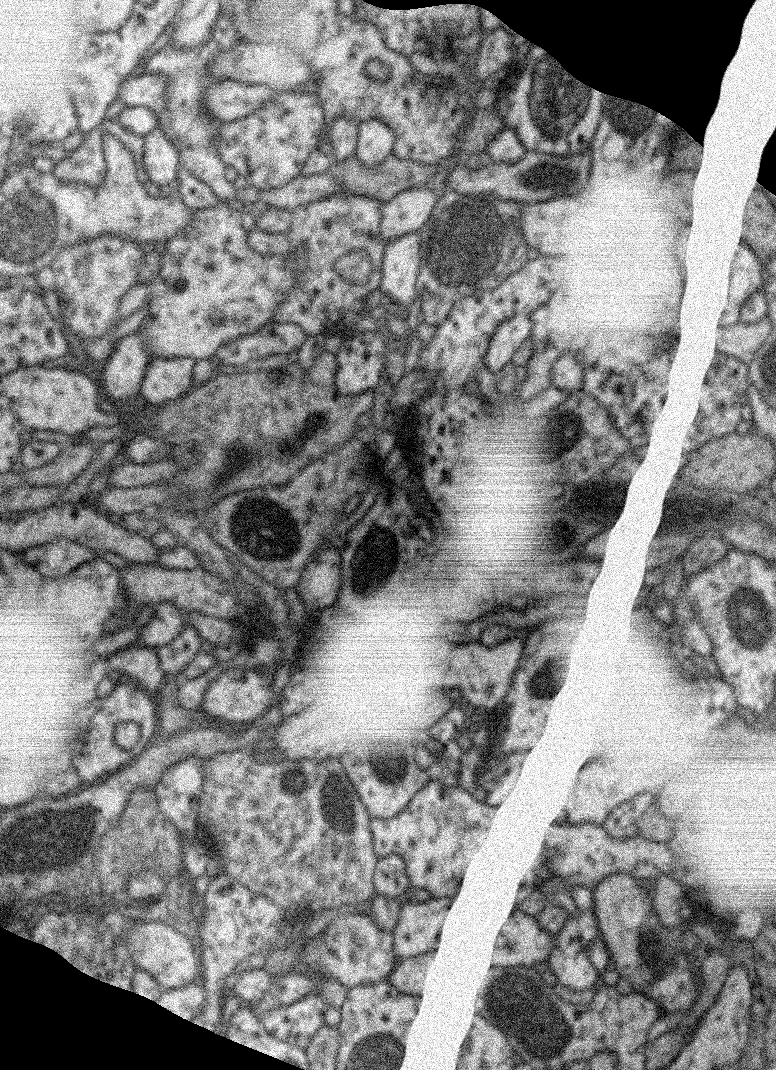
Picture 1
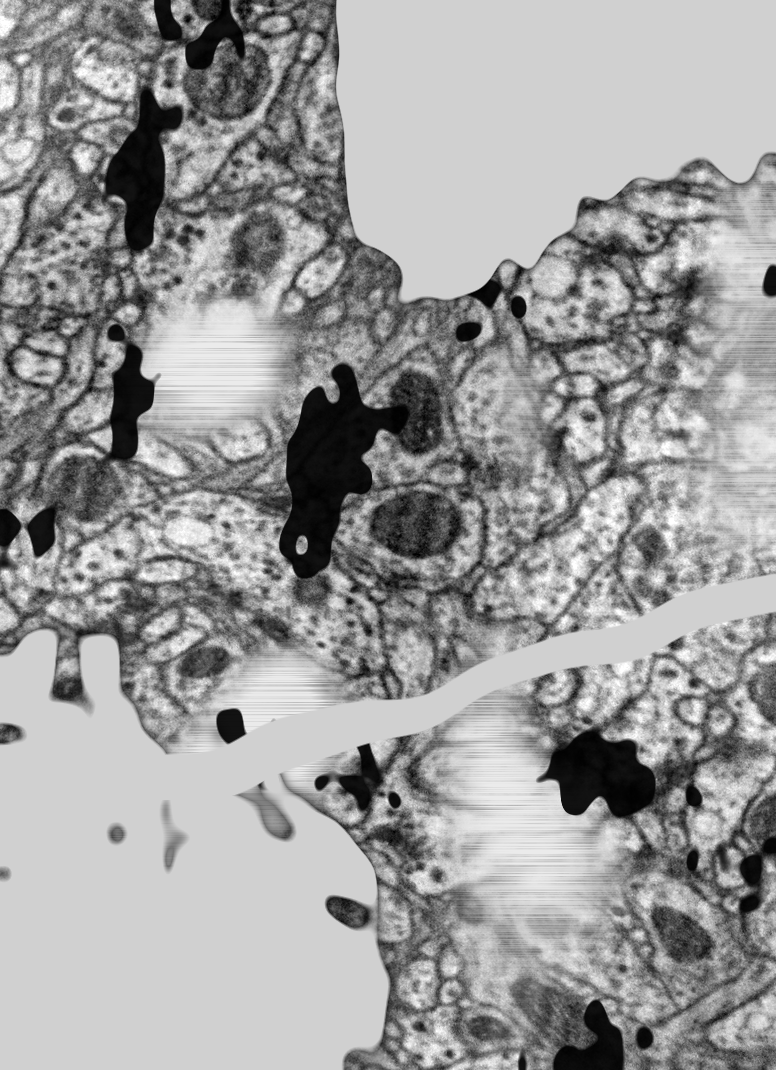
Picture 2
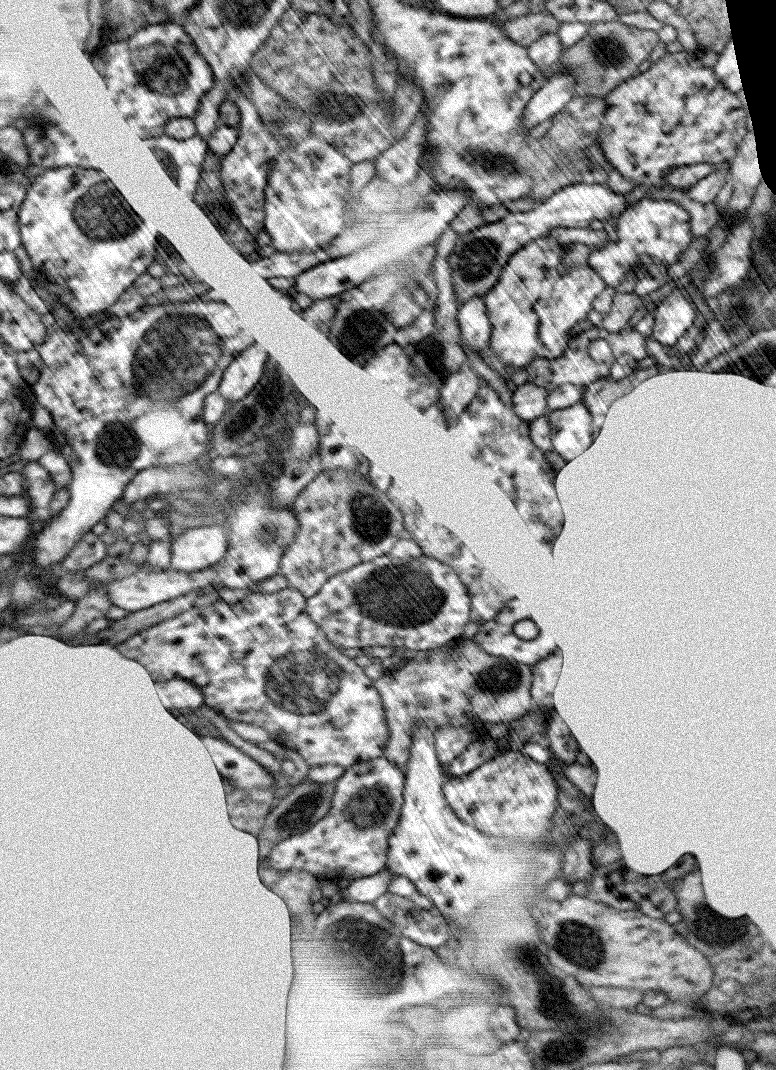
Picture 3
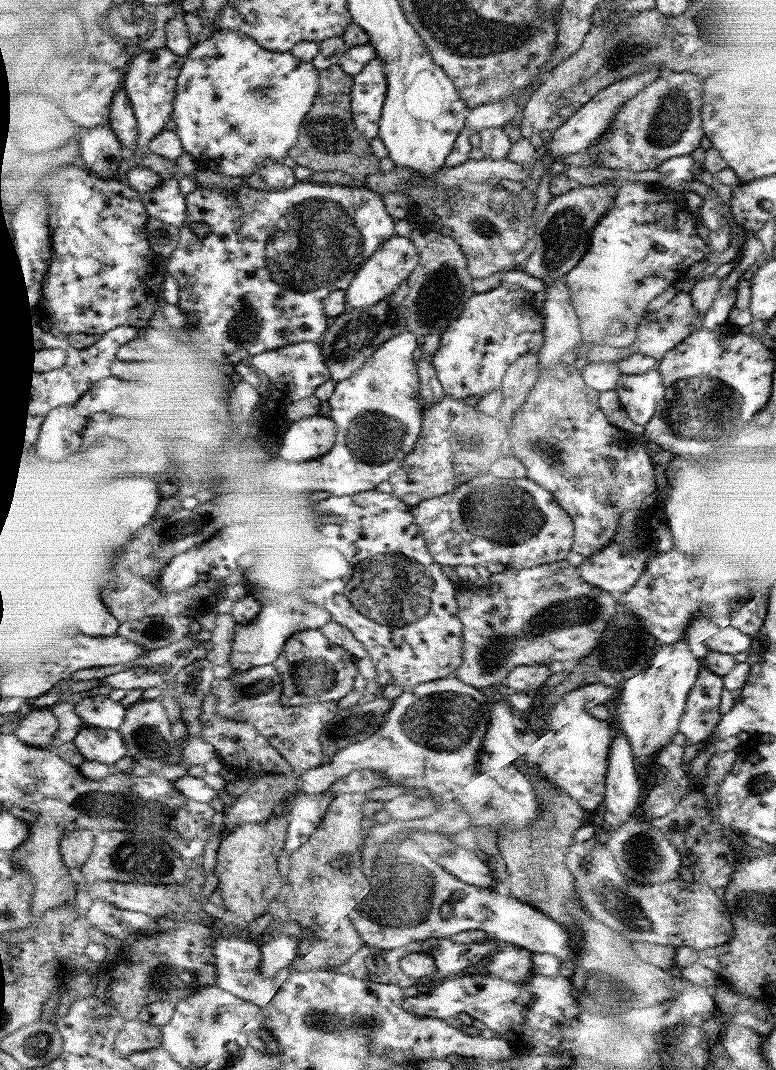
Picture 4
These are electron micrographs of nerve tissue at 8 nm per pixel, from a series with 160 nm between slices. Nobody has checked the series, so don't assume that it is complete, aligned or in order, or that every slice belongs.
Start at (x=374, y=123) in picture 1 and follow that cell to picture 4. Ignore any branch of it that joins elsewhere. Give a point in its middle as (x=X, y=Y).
(x=59, y=437)

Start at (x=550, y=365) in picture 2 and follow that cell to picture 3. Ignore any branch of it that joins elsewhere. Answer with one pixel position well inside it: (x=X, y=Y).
(x=529, y=403)

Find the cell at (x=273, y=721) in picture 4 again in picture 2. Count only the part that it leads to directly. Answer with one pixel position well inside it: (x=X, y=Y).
(x=215, y=681)

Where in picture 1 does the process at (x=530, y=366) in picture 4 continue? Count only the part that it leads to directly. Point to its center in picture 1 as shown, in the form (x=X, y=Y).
(x=75, y=521)

